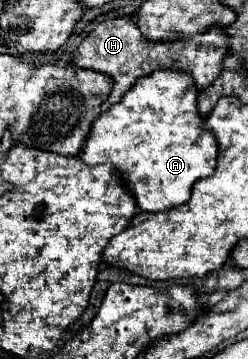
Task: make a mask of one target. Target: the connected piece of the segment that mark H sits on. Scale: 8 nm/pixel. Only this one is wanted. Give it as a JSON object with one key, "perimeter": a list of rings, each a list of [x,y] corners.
{"perimeter":[[[120,17],[120,19],[106,19],[98,23],[74,51],[72,63],[76,67],[94,69],[110,75],[114,81],[114,87],[112,87],[110,99],[106,99],[106,105],[114,105],[136,83],[136,79],[150,75],[158,67],[190,73],[194,83],[198,85],[198,91],[202,91],[218,77],[222,69],[222,59],[226,53],[228,53],[228,37],[222,31],[222,27],[212,27],[202,35],[192,35],[182,41],[152,43],[142,37],[138,25],[130,17]]]}

